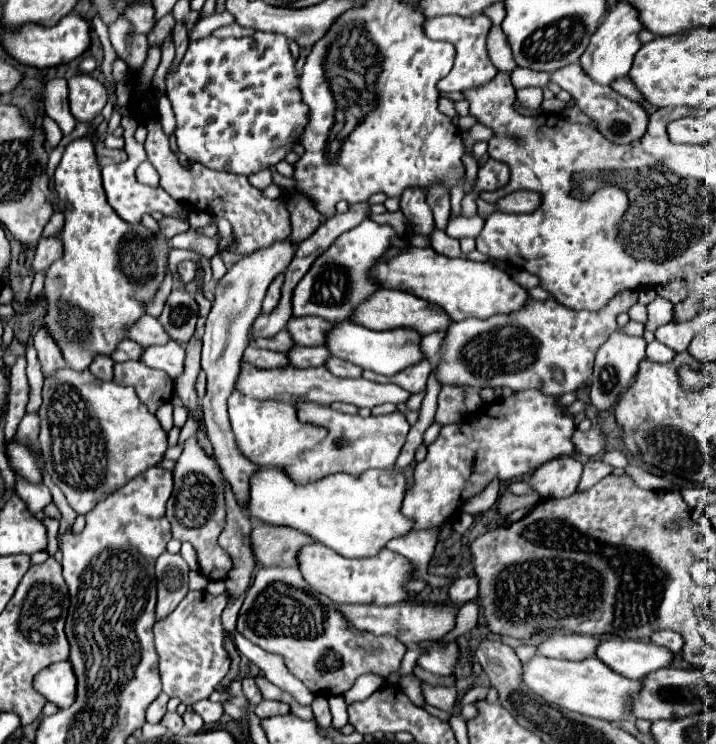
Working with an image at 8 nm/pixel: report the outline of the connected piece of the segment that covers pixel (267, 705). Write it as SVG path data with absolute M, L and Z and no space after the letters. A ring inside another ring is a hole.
M263 700L261 704L255 706L255 714L259 718L269 718L269 716L275 716L275 714L287 714L289 712L289 706L283 704L283 702L267 702Z

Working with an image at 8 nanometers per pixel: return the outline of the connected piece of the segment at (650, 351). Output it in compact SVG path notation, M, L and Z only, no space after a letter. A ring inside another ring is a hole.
M657 340L647 344L647 358L653 362L669 362L673 356L675 356L675 352Z

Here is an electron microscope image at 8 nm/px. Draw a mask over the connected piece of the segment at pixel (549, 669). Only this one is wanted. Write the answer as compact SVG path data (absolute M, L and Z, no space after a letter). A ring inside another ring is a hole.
M535 654L529 662L523 662L521 682L529 686L529 690L537 692L541 698L553 704L569 708L571 712L603 718L609 722L631 716L629 696L641 688L637 680L629 680L625 676L615 674L611 668L601 664L599 658L585 658L581 662L569 662L569 660L547 658L541 654Z

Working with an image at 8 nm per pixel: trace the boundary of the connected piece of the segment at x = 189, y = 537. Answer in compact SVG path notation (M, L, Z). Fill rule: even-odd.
M193 438L185 440L183 444L183 454L173 470L173 480L175 480L173 494L167 502L167 520L171 522L173 538L179 542L193 544L199 560L199 570L205 578L225 580L231 570L231 558L217 544L217 538L225 528L225 498L221 472L215 460L209 458Z

